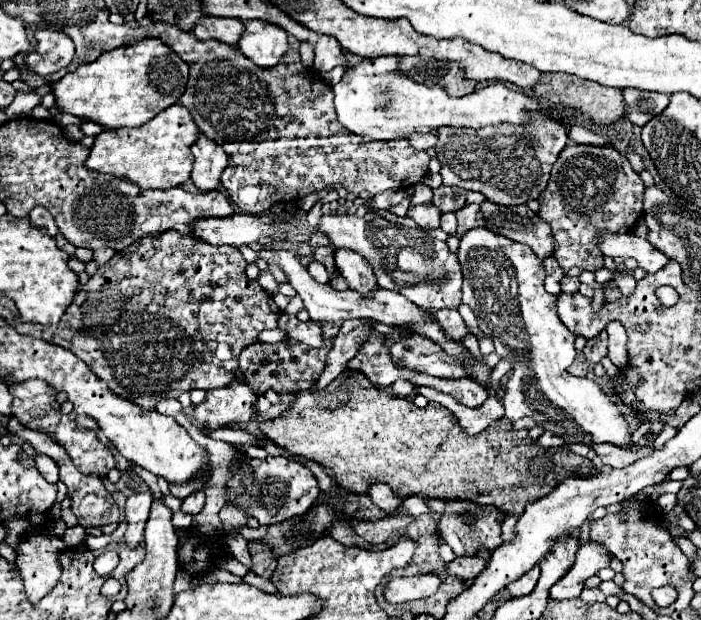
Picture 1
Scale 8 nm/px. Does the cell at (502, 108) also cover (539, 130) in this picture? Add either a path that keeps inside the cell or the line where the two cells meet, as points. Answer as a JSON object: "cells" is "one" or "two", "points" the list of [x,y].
{"cells":"two","points":[[483,128],[504,123],[527,125],[532,123],[531,117],[536,113],[553,120],[558,120],[567,128]]}

